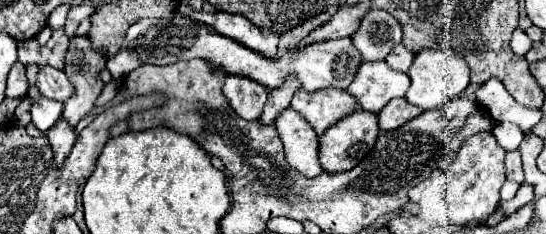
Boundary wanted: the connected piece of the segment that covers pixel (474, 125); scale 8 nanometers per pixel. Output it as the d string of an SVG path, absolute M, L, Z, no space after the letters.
M478 106L478 108L472 112L472 116L468 116L468 118L466 118L466 124L458 130L456 140L464 142L464 138L470 138L470 136L480 134L480 132L486 132L486 130L488 130L488 132L492 132L492 128L494 128L492 118L490 118L490 116L486 116L486 112Z

